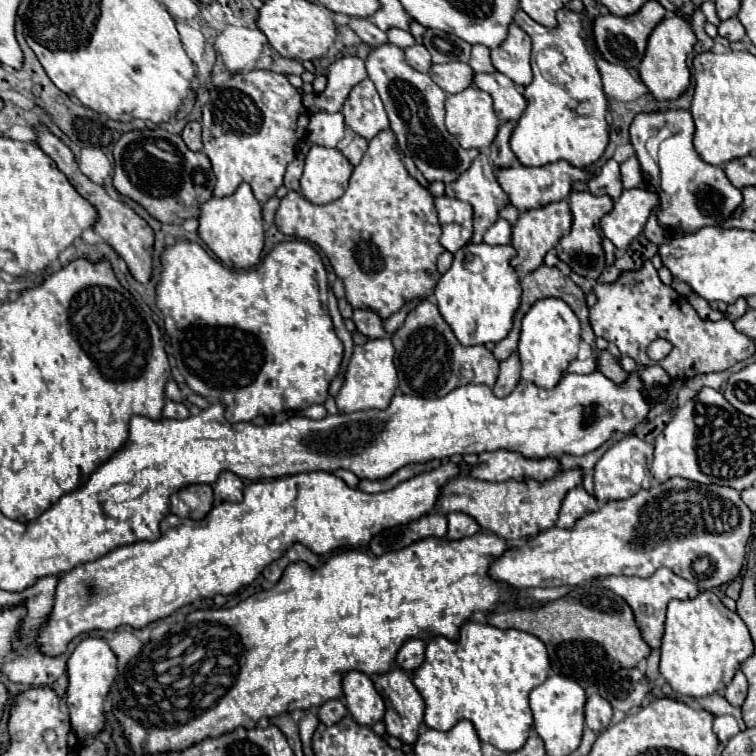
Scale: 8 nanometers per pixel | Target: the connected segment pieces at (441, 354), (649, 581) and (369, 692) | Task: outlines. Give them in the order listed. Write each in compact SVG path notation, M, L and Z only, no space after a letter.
M422 301L412 309L402 323L402 327L392 337L396 355L394 365L398 371L400 391L404 395L416 397L444 397L460 385L482 383L494 387L498 375L498 361L484 345L466 347L456 341L450 325L440 317L436 305L432 301Z
M658 569L654 575L650 577L602 577L598 581L594 581L594 585L598 587L608 587L612 589L616 595L620 595L634 611L638 629L642 633L642 639L648 643L650 649L658 649L660 647L660 637L664 633L664 613L666 613L666 605L670 599L692 599L696 597L698 587L682 577L678 577L676 573L672 573L670 569Z
M348 671L342 679L346 709L358 725L372 725L384 717L384 701L374 689L372 679L360 671Z

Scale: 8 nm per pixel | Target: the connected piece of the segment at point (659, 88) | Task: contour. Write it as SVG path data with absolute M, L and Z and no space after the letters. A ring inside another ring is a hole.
M678 13L666 15L654 27L654 31L650 33L648 47L646 47L646 53L644 53L644 59L642 59L638 71L640 71L640 79L648 85L650 93L656 99L660 99L660 101L676 99L688 89L690 71L688 71L686 59L688 59L688 53L694 49L694 45L696 45L696 35L692 31L692 25L684 17L680 17Z

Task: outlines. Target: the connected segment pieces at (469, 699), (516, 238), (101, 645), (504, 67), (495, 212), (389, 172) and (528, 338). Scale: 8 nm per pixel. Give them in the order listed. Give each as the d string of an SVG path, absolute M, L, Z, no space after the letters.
M466 621L460 627L458 641L446 637L432 637L426 647L424 663L414 669L412 683L416 685L418 693L422 695L426 709L424 709L424 723L438 731L448 731L456 721L468 719L472 721L480 741L494 745L504 753L518 751L530 733L532 727L532 711L528 707L528 695L534 687L544 683L548 677L550 661L544 643L534 637L532 633L518 631L518 629L498 629L488 623L474 623Z
M556 201L556 203L548 203L546 207L540 209L530 209L526 213L520 213L514 229L512 229L512 245L516 249L516 257L510 261L510 265L522 273L528 275L532 271L536 271L542 263L544 263L544 255L556 247L558 239L568 233L572 225L572 213L568 209L568 201Z
M86 637L78 643L68 659L68 689L66 689L66 703L74 731L84 741L88 735L98 733L104 727L104 713L102 703L110 691L112 681L116 679L116 655L108 647L108 643L100 637Z
M512 23L504 43L492 49L492 65L496 71L510 77L516 85L526 87L532 83L530 37L518 25Z
M476 157L472 161L472 165L464 173L460 173L454 181L446 183L446 195L454 197L454 199L460 199L460 201L466 201L466 203L472 205L472 209L474 209L472 243L482 243L482 235L486 233L486 229L490 225L494 225L498 221L498 217L500 217L500 211L510 205L508 195L500 189L498 181L496 181L496 177L492 173L492 163L490 163L488 157Z
M384 131L376 135L362 157L362 161L354 167L350 185L346 193L328 203L328 205L312 205L300 193L290 191L276 211L276 225L284 235L296 235L316 243L326 257L330 259L338 277L342 277L346 287L346 299L356 309L372 309L382 319L388 319L392 313L400 311L412 299L428 299L434 293L436 281L440 273L436 271L436 259L444 251L438 243L440 239L440 223L434 207L432 195L408 175L400 161L402 153L396 145L394 133Z
M540 299L522 319L518 355L522 361L522 379L538 387L552 389L566 371L568 363L576 359L580 345L580 321L562 299Z

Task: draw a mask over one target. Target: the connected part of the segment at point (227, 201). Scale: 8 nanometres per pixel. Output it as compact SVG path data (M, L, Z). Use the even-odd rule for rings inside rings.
M242 183L228 197L212 197L200 207L198 217L198 235L208 245L208 249L226 265L234 269L250 269L258 265L262 247L264 247L264 221L262 207L252 195L250 185Z

